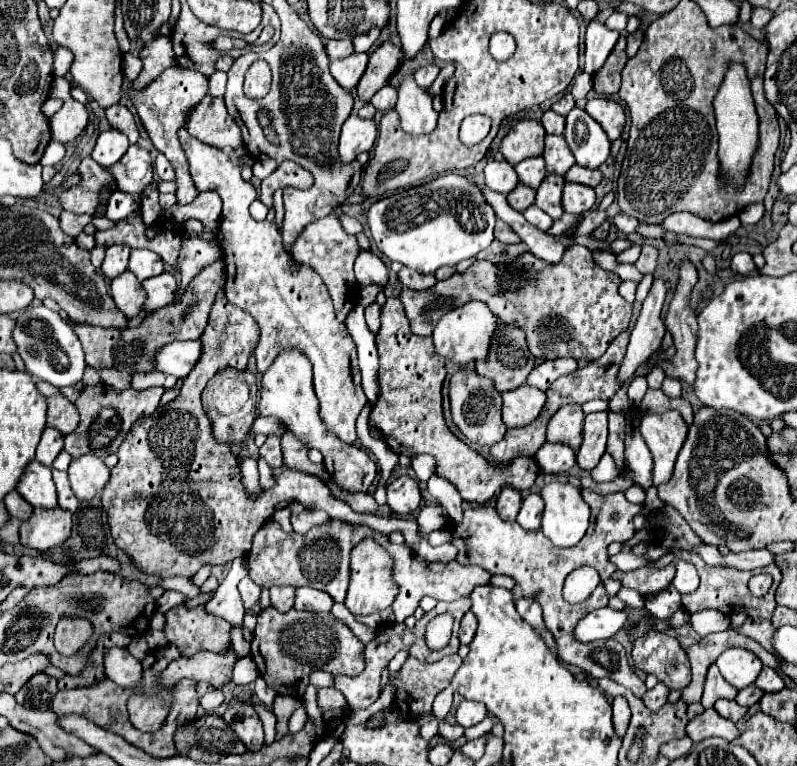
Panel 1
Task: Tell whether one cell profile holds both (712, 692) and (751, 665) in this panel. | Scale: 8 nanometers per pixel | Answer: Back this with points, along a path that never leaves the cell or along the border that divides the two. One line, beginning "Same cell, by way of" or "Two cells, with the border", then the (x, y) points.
Two cells, with the border (715, 664), (718, 666), (720, 673), (725, 677), (725, 680), (728, 683), (730, 683), (732, 687), (735, 687), (738, 690)

